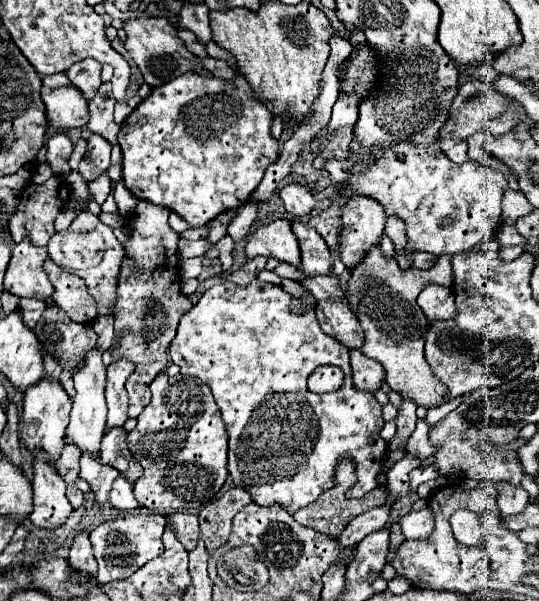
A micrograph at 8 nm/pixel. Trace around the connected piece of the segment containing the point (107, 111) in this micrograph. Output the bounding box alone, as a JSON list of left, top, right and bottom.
[86,82,120,146]

